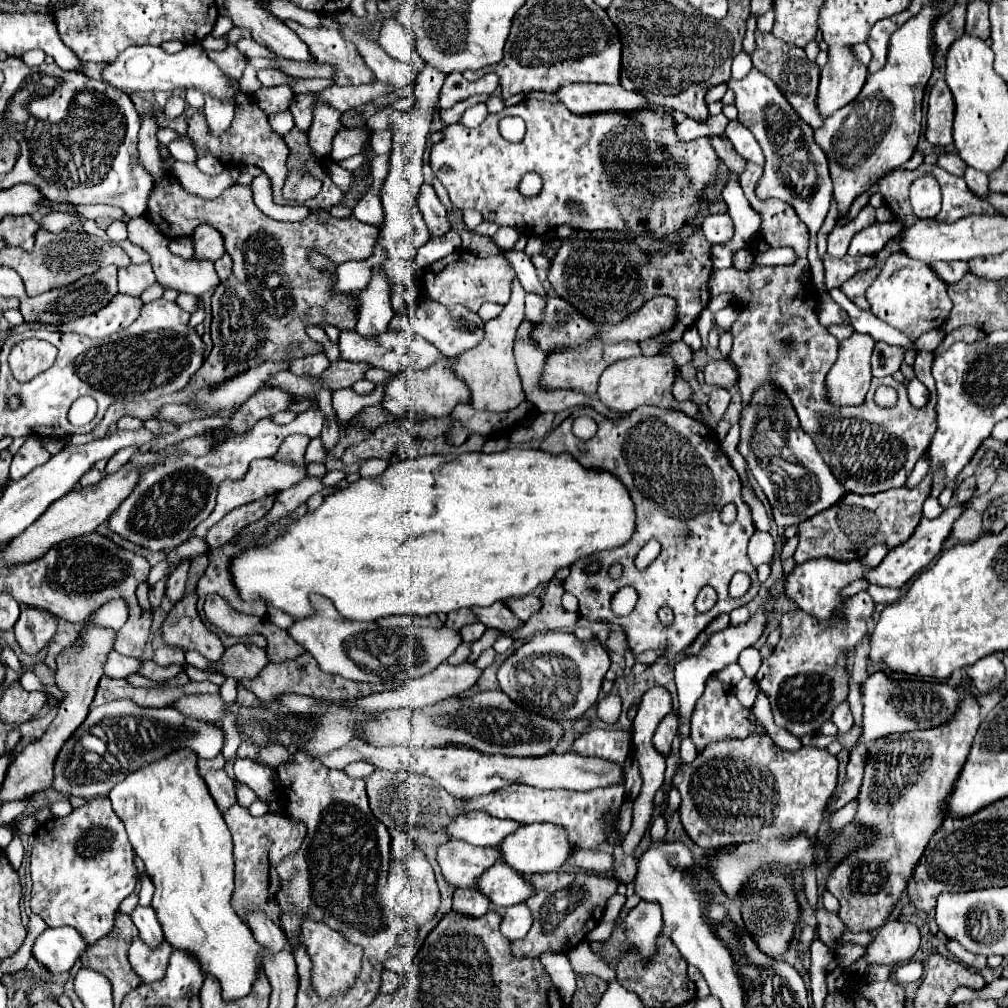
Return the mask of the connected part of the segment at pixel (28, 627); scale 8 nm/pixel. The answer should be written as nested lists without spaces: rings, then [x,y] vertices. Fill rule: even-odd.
[[[22,607],[20,621],[14,625],[14,633],[24,653],[38,655],[56,633],[56,619],[50,613],[40,613],[40,609]]]

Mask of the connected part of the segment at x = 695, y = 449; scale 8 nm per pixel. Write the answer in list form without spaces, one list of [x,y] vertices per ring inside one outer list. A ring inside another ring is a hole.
[[[582,407],[572,411],[572,415],[568,419],[562,421],[562,425],[558,425],[556,429],[552,429],[542,445],[542,451],[546,453],[570,453],[580,465],[584,465],[586,469],[600,469],[600,471],[608,471],[612,475],[616,475],[622,485],[628,489],[632,501],[634,501],[634,511],[636,511],[636,529],[630,537],[630,541],[624,547],[616,547],[616,549],[606,549],[606,551],[598,551],[594,557],[602,561],[602,571],[596,575],[586,575],[582,571],[584,565],[580,565],[580,561],[572,563],[570,567],[570,575],[564,579],[564,589],[568,593],[572,593],[578,599],[578,613],[580,617],[598,623],[598,621],[606,621],[606,623],[616,623],[620,627],[624,627],[624,633],[628,635],[630,641],[630,649],[638,655],[646,649],[664,649],[664,657],[666,659],[674,659],[678,653],[684,653],[684,649],[690,647],[690,643],[698,637],[698,633],[720,613],[730,613],[736,607],[742,607],[746,603],[750,603],[758,589],[760,589],[760,581],[756,577],[756,567],[752,567],[748,555],[746,555],[746,545],[748,539],[752,537],[752,533],[756,531],[752,517],[750,517],[750,509],[748,505],[740,499],[740,477],[736,473],[736,469],[730,465],[728,457],[724,455],[724,451],[720,449],[720,441],[716,437],[716,433],[700,423],[694,421],[692,417],[688,417],[686,413],[678,411],[678,409],[656,409],[656,407],[640,407],[632,413],[628,413],[624,419],[598,419],[598,413],[592,407]],[[578,415],[588,415],[596,421],[598,431],[590,441],[580,441],[578,437],[572,435],[572,423]],[[726,503],[734,503],[736,505],[736,521],[730,525],[724,525],[720,521],[720,511]],[[648,539],[656,539],[662,545],[660,555],[646,567],[646,569],[638,569],[634,565],[634,557],[638,555],[638,551],[648,543]],[[620,563],[622,575],[618,579],[612,579],[608,575],[608,567]],[[744,571],[750,575],[752,579],[752,587],[750,591],[740,597],[740,599],[730,599],[728,595],[728,583],[732,579],[734,573]],[[712,585],[718,593],[718,609],[710,611],[710,613],[698,613],[694,607],[696,595],[700,593],[702,587]],[[622,587],[634,587],[638,593],[638,603],[632,609],[630,615],[626,617],[618,617],[612,607],[612,595],[622,589]],[[662,605],[670,605],[674,611],[674,621],[672,625],[662,625],[658,621],[656,611]]]

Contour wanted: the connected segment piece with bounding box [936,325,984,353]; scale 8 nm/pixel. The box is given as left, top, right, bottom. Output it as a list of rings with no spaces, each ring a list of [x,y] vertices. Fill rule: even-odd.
[[[964,325],[964,327],[960,327],[960,329],[956,329],[956,331],[952,331],[952,333],[948,333],[946,335],[946,339],[940,343],[940,347],[936,349],[936,353],[940,353],[940,351],[944,351],[944,349],[948,349],[952,343],[956,343],[956,341],[964,341],[964,343],[974,343],[976,339],[980,339],[984,333],[980,331],[980,329],[976,329],[976,327],[968,327],[968,325]]]

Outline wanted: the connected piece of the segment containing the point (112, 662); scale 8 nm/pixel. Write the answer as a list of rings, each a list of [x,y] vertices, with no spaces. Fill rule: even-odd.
[[[112,651],[112,657],[108,657],[108,665],[104,665],[104,675],[110,677],[128,677],[134,673],[140,673],[140,661],[138,659],[128,659],[116,651]]]

